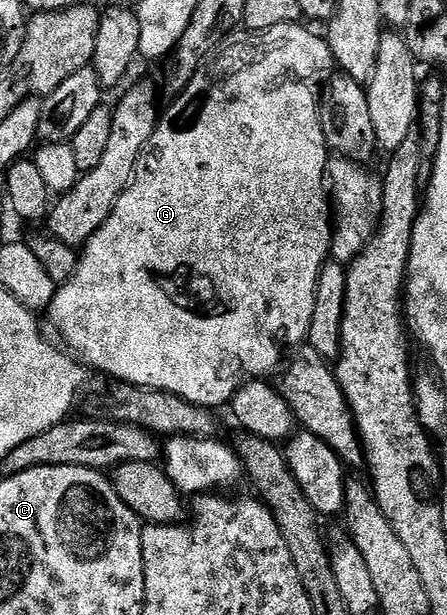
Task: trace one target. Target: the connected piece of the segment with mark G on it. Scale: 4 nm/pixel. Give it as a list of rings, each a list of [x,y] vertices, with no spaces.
[[[301,22],[285,23],[267,31],[235,34],[227,38],[217,52],[198,68],[187,87],[175,98],[178,100],[167,111],[165,108],[161,112],[146,150],[138,159],[133,183],[122,194],[120,201],[116,201],[108,221],[104,221],[104,225],[100,225],[100,229],[96,229],[93,237],[81,248],[72,277],[55,290],[54,299],[48,308],[50,323],[58,330],[59,337],[63,339],[61,342],[87,368],[95,367],[111,375],[118,383],[131,383],[134,387],[147,387],[149,391],[172,393],[176,397],[184,397],[184,401],[189,403],[219,409],[225,403],[227,406],[244,384],[270,377],[266,375],[279,374],[278,339],[290,347],[307,342],[312,325],[312,309],[316,305],[318,274],[328,262],[332,234],[332,203],[328,198],[328,148],[318,116],[320,99],[316,87],[314,91],[310,83],[321,84],[327,72],[335,66],[335,61],[325,38],[302,26]]]

